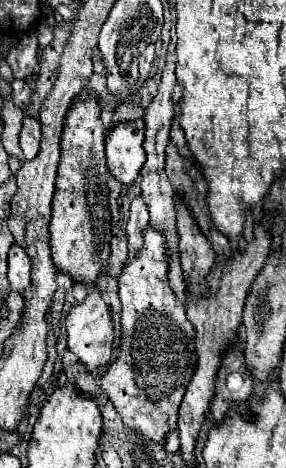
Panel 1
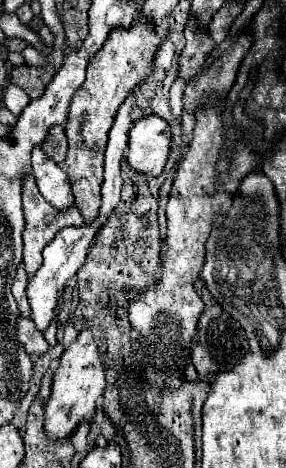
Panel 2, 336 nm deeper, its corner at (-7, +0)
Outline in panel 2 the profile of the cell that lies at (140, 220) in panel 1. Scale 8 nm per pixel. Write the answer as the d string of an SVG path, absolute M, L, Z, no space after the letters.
M176 79L170 87L170 111L172 115L180 121L180 115L182 115L182 95L184 95L184 87L186 83L182 79Z

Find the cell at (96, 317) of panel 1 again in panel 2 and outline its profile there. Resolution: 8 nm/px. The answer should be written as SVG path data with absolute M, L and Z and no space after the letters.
M82 331L76 341L62 353L60 365L52 377L52 393L46 401L46 423L44 429L50 439L68 437L82 421L92 421L96 399L104 393L106 387L106 373L100 361L98 345L90 331Z

